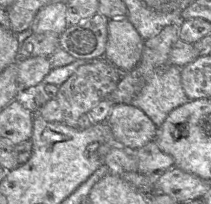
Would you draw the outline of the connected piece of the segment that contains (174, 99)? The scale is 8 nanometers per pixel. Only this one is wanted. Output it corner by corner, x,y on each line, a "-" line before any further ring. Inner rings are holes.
167,65
147,75
143,87
130,104
140,108
160,127
172,110
189,101
182,87
180,68

